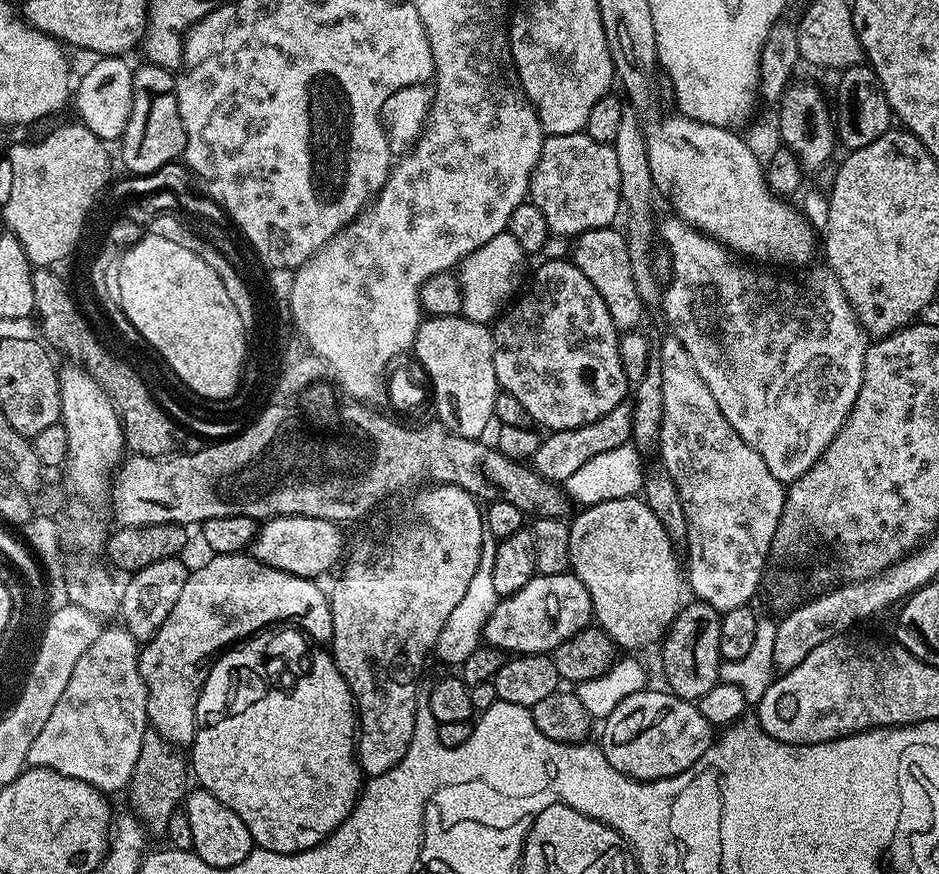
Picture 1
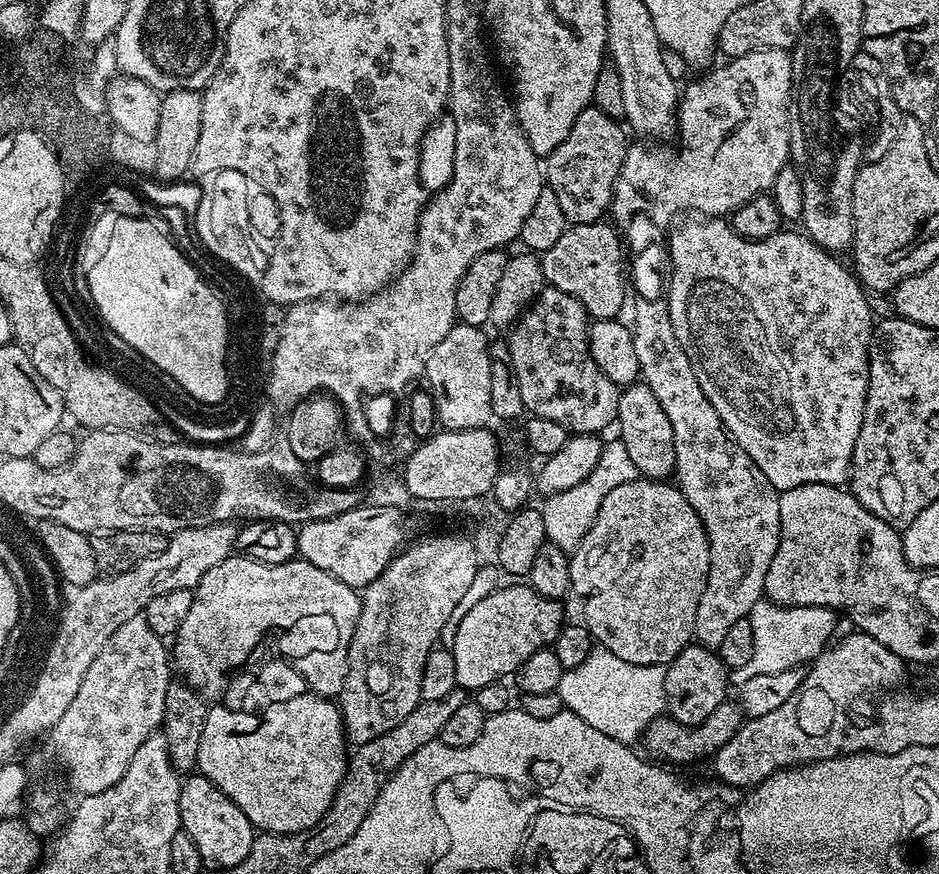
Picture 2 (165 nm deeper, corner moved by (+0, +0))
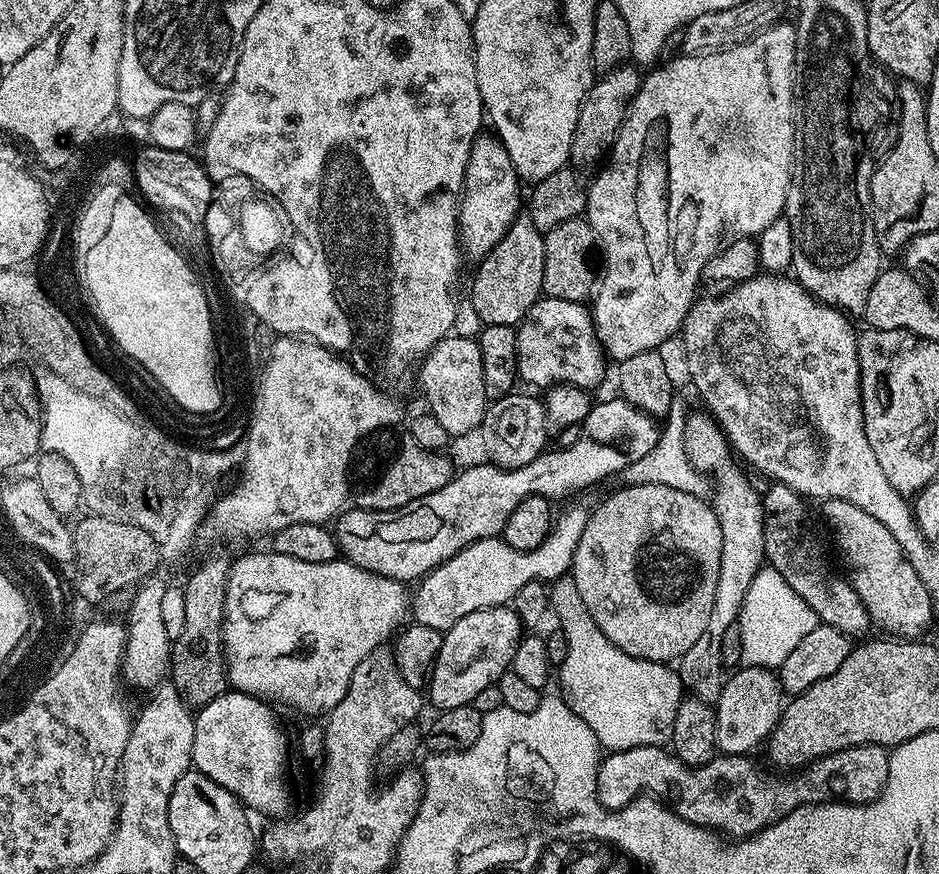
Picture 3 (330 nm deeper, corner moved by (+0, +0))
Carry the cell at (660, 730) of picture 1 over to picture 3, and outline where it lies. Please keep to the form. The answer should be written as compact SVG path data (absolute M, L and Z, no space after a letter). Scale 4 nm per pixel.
M745 667L733 671L725 679L722 694L714 701L717 749L725 756L742 756L759 744L761 747L776 728L785 703L784 687L773 669Z

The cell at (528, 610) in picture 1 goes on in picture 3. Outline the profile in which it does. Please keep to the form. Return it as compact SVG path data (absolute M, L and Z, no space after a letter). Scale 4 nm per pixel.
M511 606L483 608L482 610L474 610L474 614L466 614L466 618L454 622L454 626L443 633L443 637L442 650L438 650L434 670L432 675L428 677L426 685L426 696L428 692L436 710L472 704L488 687L491 689L499 677L512 667L512 659L522 637L522 625L519 616Z

